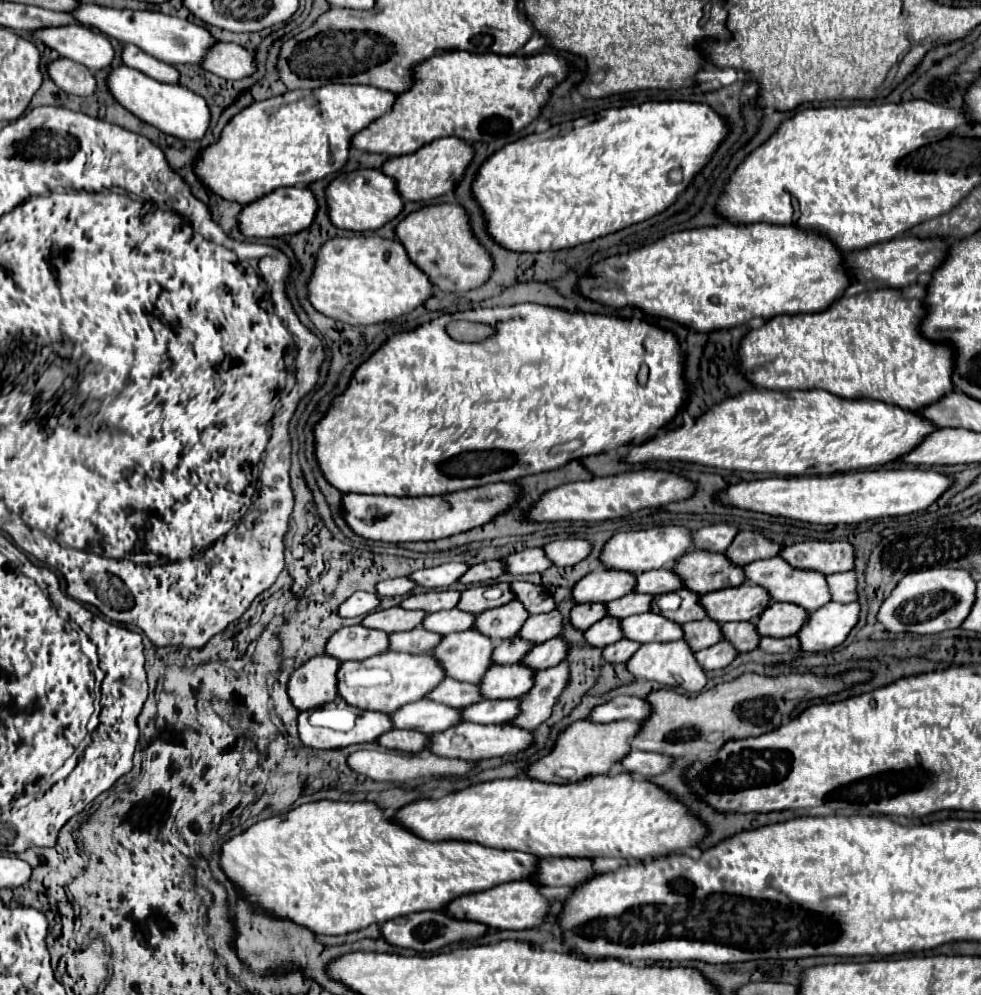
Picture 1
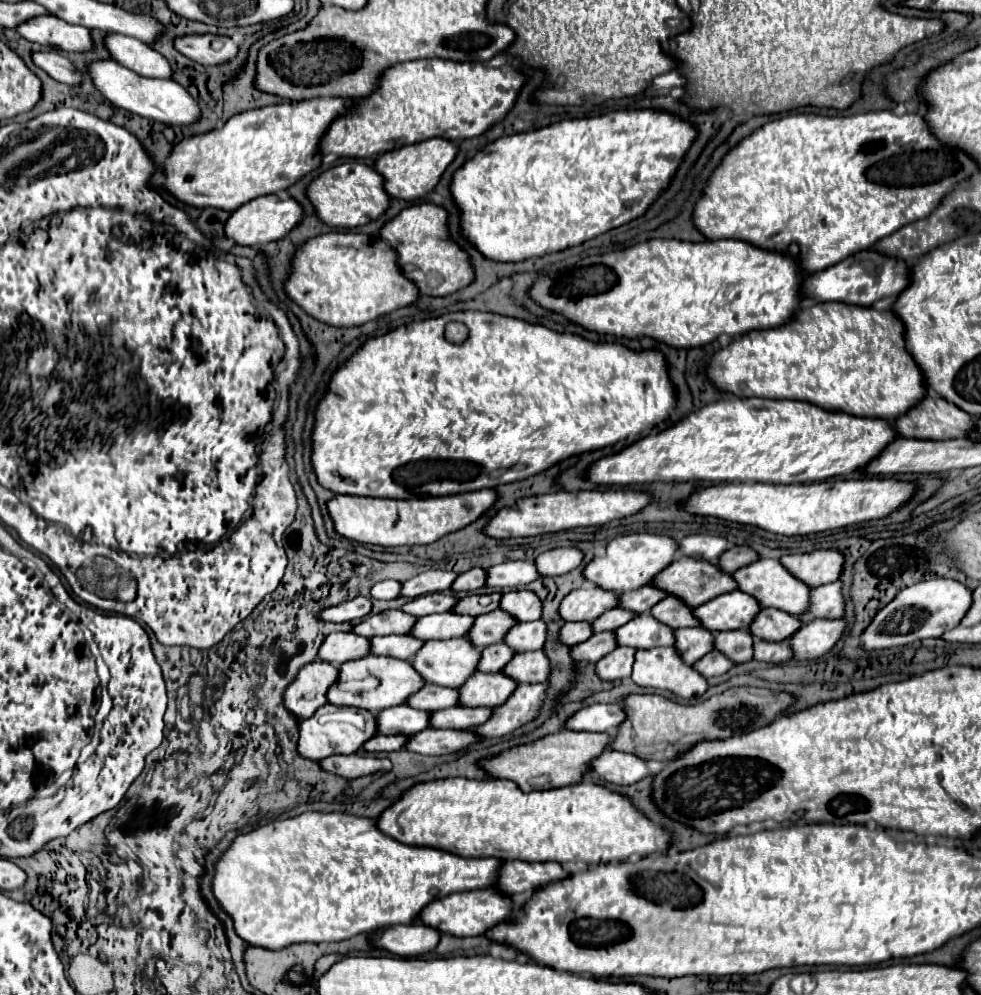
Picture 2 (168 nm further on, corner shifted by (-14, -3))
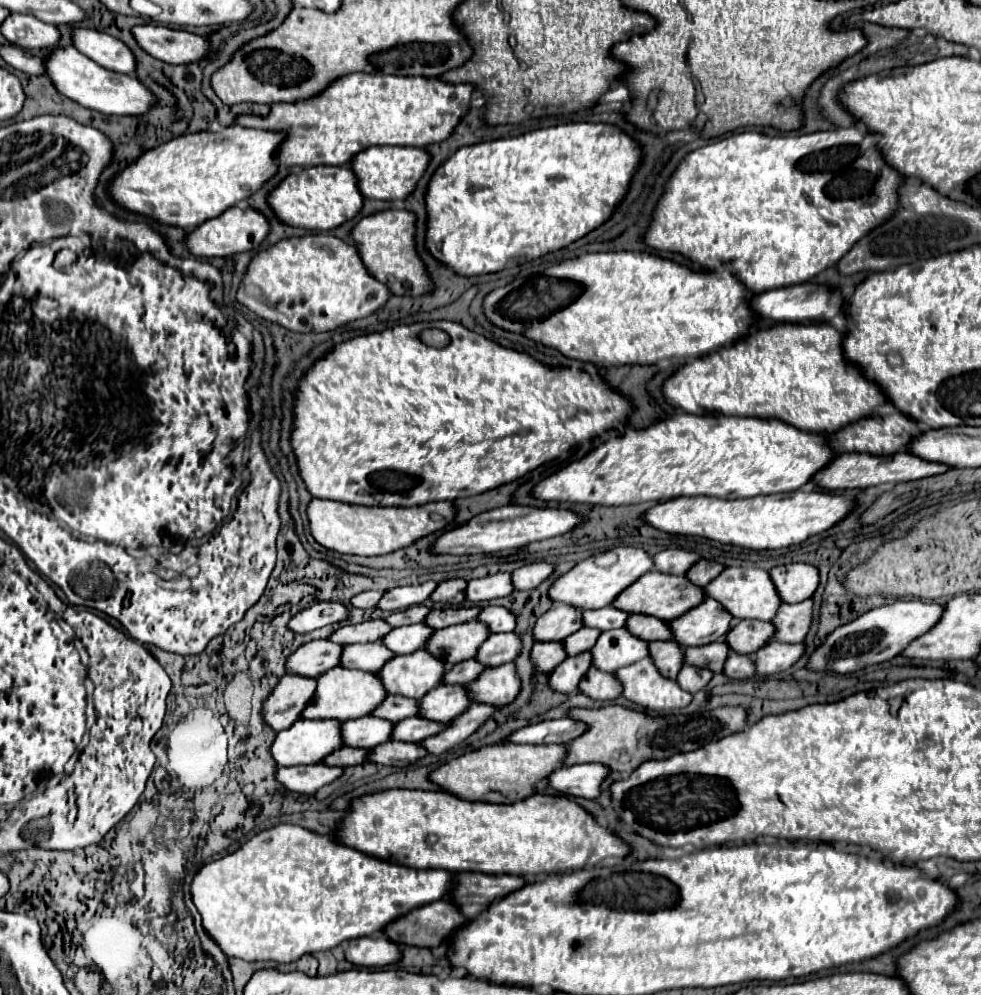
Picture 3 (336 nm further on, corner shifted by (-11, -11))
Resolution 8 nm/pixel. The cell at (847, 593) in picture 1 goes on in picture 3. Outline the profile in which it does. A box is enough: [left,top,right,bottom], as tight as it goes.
[773,599,813,643]

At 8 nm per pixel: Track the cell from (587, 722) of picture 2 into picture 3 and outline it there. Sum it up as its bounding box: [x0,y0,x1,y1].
[509,719,589,745]

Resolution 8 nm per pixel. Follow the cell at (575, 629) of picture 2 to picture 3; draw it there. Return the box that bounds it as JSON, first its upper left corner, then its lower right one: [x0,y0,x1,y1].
[531,641,567,673]

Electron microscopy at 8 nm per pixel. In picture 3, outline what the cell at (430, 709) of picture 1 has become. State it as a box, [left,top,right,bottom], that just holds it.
[341,717,395,749]

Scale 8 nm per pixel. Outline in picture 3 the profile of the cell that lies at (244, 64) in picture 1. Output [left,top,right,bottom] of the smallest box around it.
[133,25,213,65]

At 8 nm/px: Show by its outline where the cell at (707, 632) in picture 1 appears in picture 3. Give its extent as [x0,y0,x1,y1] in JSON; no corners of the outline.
[651,639,685,677]

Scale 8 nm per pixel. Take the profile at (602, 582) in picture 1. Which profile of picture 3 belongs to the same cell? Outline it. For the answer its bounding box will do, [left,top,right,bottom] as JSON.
[533,605,583,641]

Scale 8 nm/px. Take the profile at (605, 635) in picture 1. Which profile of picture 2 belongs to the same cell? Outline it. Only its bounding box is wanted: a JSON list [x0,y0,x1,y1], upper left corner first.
[570,631,616,663]

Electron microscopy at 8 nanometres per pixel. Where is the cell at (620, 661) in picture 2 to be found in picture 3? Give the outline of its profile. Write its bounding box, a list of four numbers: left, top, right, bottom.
[579,667,621,699]

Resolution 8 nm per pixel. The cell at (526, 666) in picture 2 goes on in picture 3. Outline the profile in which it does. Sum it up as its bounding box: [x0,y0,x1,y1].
[467,663,521,705]

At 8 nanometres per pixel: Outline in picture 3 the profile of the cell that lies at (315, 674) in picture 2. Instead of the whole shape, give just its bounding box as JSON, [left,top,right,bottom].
[263,673,317,729]

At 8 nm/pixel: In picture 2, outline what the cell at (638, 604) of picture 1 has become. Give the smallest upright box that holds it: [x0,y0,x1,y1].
[590,607,636,633]

